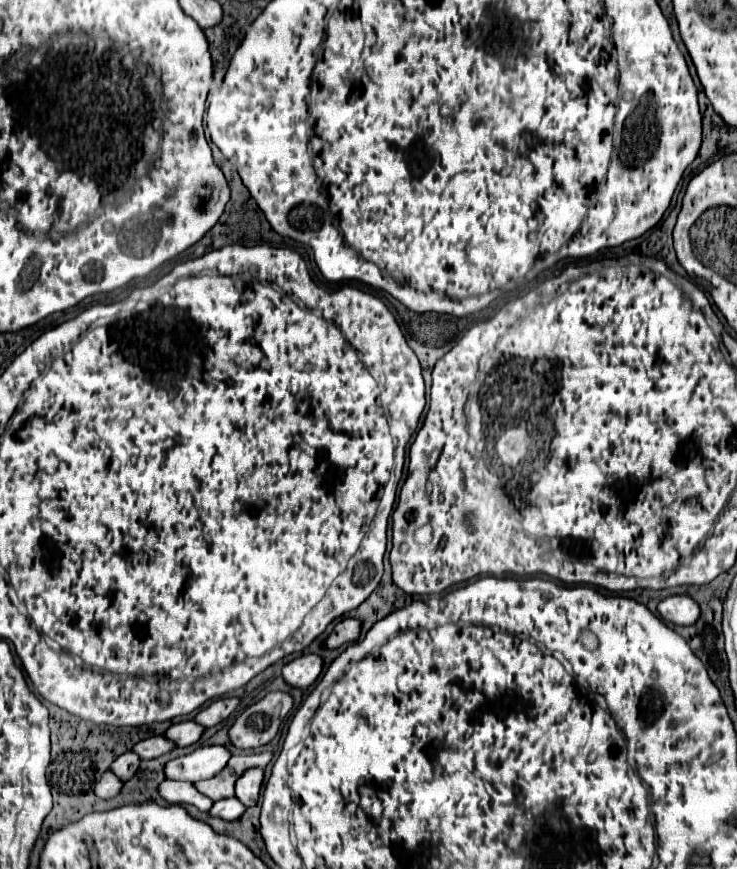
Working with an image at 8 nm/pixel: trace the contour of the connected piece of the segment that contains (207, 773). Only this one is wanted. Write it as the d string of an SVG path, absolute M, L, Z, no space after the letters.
M223 746L197 748L191 754L169 760L165 764L165 778L187 780L187 782L213 778L215 774L219 774L225 768L229 758L231 758L231 752Z

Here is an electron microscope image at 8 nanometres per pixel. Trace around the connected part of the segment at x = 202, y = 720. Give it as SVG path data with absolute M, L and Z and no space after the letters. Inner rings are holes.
M219 698L219 700L215 700L211 706L203 708L203 710L193 718L193 722L201 724L201 726L205 726L205 728L215 726L215 724L219 724L221 720L229 718L229 714L237 708L237 704L239 704L237 698Z

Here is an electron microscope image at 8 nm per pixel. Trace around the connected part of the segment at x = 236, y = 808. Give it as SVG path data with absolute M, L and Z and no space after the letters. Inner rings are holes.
M225 798L225 800L217 800L211 806L209 816L217 816L223 820L237 820L243 812L245 812L245 806L237 798Z

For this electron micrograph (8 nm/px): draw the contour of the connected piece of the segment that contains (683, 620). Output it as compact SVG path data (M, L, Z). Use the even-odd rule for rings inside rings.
M677 594L669 596L659 604L659 614L663 620L679 624L679 626L689 626L695 624L701 616L699 604L689 596L689 594Z

